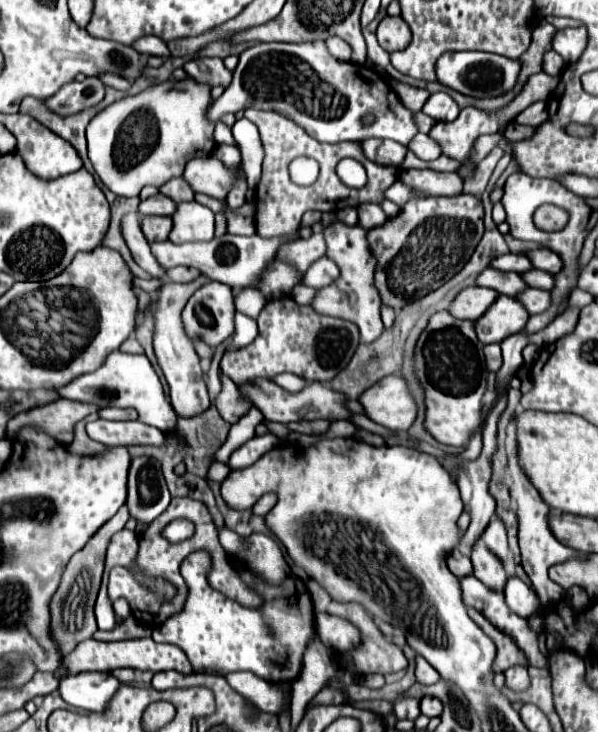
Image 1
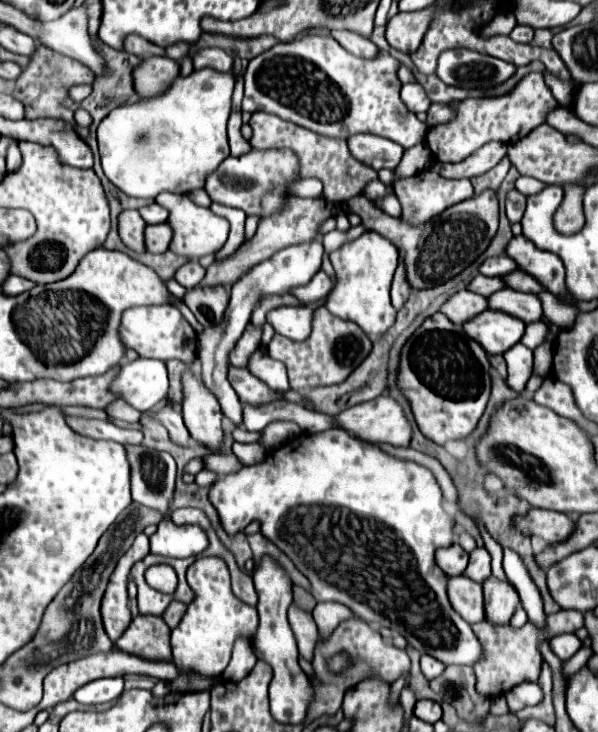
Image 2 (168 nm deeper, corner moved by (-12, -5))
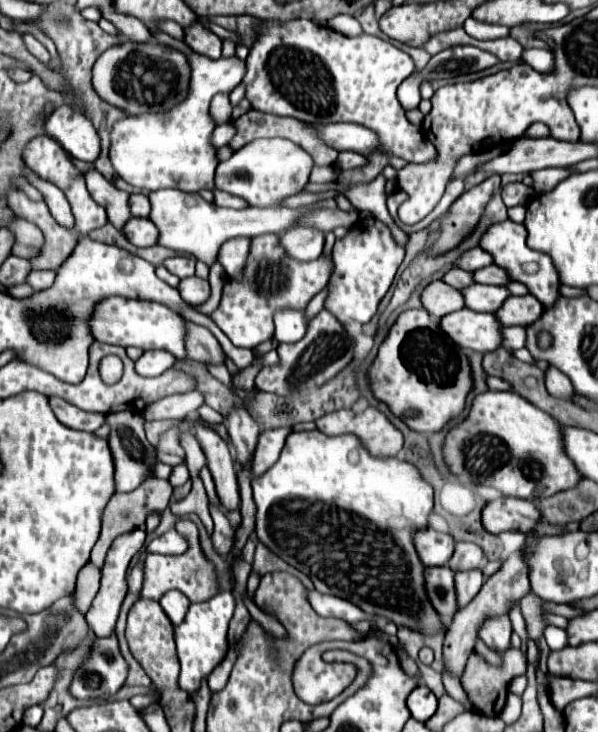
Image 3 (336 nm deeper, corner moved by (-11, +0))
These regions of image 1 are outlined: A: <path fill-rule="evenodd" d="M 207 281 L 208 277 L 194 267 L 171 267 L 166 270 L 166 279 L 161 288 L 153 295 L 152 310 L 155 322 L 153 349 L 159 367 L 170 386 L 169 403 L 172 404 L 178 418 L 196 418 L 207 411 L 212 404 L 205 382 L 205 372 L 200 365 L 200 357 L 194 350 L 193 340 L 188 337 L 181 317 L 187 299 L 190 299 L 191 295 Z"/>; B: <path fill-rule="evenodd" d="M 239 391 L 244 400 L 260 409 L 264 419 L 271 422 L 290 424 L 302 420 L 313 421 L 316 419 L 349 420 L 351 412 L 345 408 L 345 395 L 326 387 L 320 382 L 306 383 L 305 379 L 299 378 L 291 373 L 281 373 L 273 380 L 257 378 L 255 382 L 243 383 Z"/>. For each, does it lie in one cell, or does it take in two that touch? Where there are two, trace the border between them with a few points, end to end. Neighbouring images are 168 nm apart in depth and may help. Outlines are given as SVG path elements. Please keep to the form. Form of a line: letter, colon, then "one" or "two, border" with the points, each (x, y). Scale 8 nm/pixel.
A: two, border (200, 275), (187, 282), (166, 280)
B: two, border (272, 380), (289, 392), (299, 390), (306, 383)

